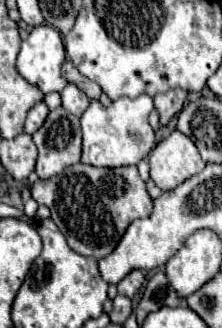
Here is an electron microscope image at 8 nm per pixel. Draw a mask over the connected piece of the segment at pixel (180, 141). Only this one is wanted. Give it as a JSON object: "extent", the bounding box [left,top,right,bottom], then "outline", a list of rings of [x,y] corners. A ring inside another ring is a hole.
{"extent":[150,131,204,189],"outline":[[[180,131],[170,133],[150,153],[150,179],[162,189],[174,189],[204,169],[196,145]]]}

